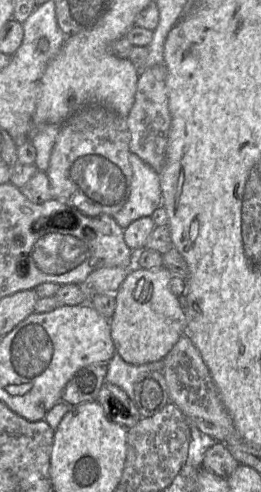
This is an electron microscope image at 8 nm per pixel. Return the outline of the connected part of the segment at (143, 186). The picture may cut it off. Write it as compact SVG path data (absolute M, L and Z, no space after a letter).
M131 151L129 154L129 161L132 167L130 195L123 208L112 216L123 230L133 221L142 217L151 216L157 208L162 206L162 191L159 174Z

